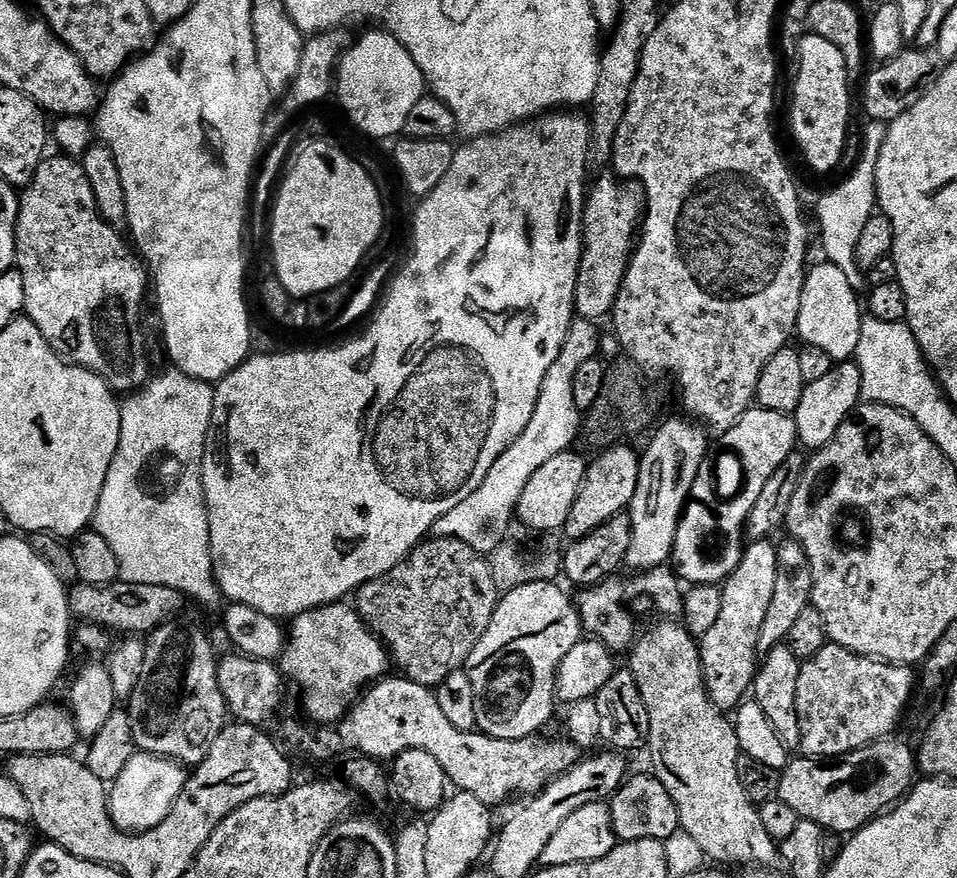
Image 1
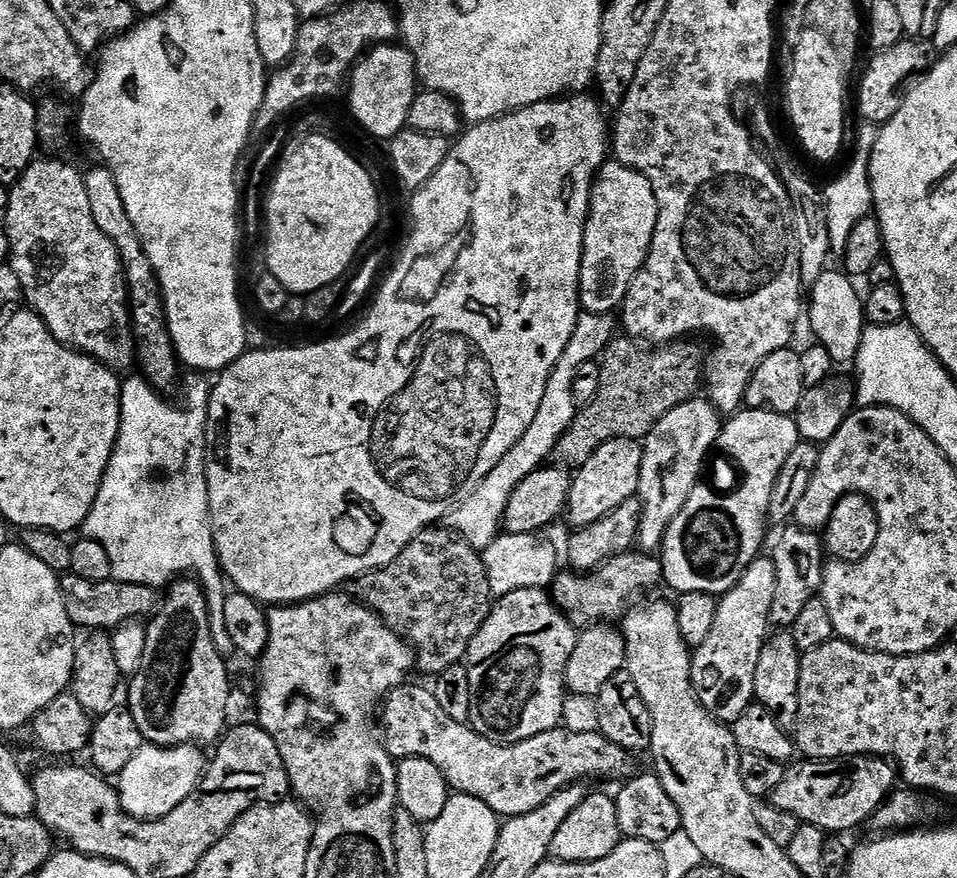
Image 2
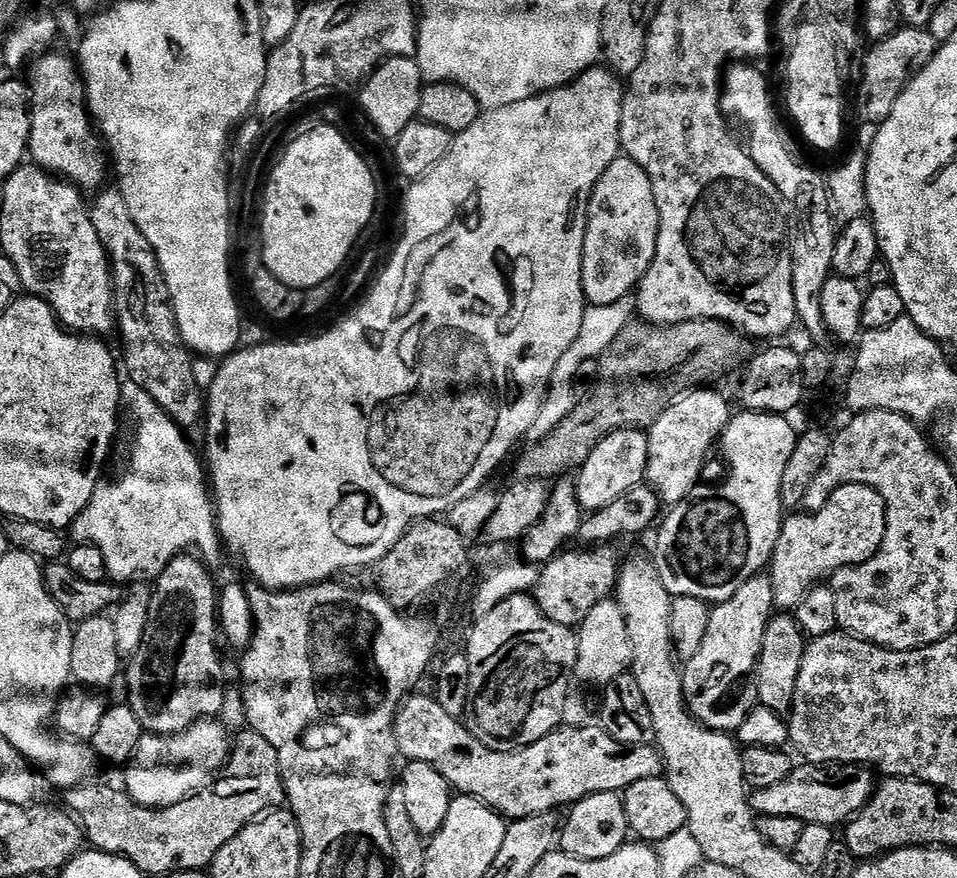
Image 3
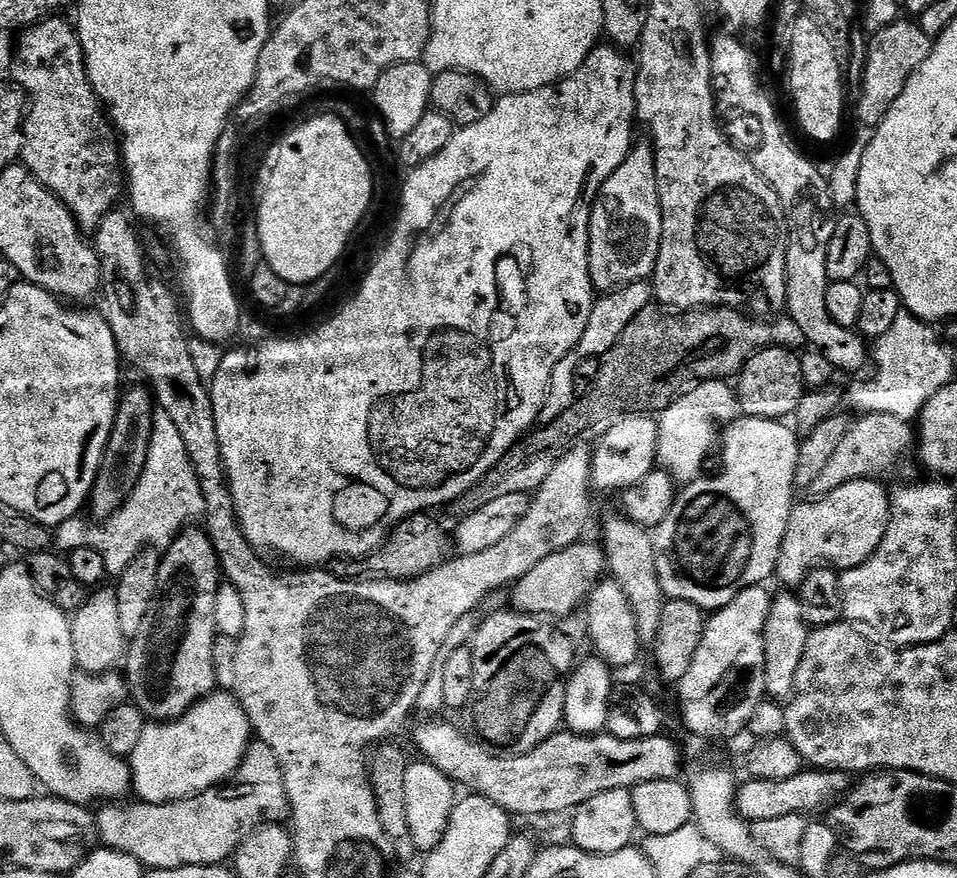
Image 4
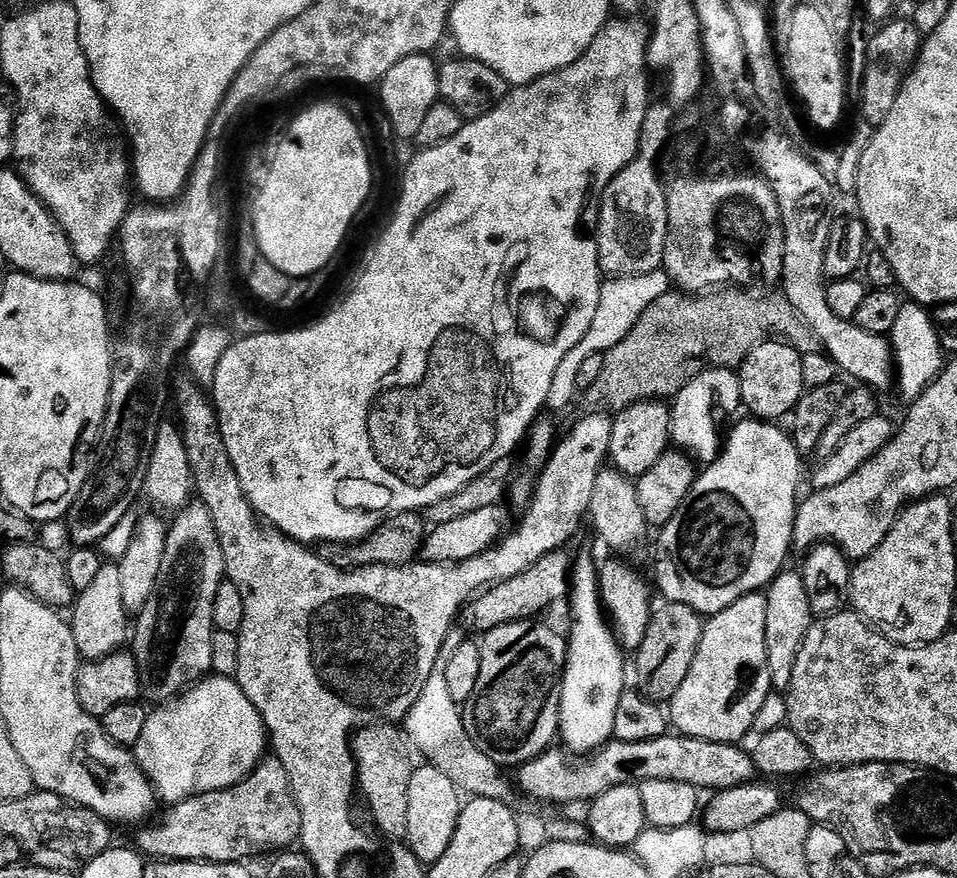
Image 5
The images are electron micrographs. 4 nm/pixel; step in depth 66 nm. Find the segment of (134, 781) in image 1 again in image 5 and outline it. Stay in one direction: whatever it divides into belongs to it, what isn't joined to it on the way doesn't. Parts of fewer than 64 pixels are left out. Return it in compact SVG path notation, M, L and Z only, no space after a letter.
M216 675L205 676L175 700L153 707L146 718L146 727L142 729L142 738L136 743L134 755L138 766L148 776L157 797L163 803L165 800L165 805L180 804L207 792L234 786L239 780L245 780L266 755L270 741L258 710L254 710L250 698L242 694L231 675Z

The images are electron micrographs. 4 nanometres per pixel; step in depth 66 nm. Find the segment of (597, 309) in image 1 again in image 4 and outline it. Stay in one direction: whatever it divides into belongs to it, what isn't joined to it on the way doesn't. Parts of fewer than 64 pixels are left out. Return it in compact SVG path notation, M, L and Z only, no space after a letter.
M637 143L628 151L628 157L606 178L600 187L600 193L592 204L590 218L590 278L593 289L597 293L613 292L616 288L624 288L628 284L639 284L647 281L656 271L658 250L662 242L662 206L658 202L658 182L656 181L656 154L651 143Z

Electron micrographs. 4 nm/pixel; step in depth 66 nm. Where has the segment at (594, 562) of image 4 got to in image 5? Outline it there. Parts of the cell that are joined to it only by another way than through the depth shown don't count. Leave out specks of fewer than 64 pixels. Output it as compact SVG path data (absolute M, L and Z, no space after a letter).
M561 550L546 554L541 560L534 562L530 570L483 589L464 605L462 624L464 620L466 627L473 628L477 634L483 634L503 624L539 617L539 612L554 607L559 600L567 601L570 596L570 577L574 560L566 553L567 551Z

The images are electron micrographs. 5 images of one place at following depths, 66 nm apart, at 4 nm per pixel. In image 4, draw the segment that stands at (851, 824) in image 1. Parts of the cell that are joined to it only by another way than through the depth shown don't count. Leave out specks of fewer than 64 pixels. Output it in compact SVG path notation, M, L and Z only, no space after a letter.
M805 770L794 774L794 778L782 778L782 782L745 779L736 793L736 810L749 825L769 818L783 818L786 814L823 813L840 803L854 787L854 780L846 772L827 770Z

